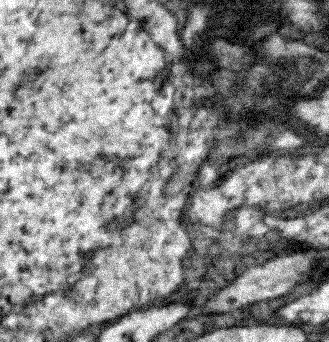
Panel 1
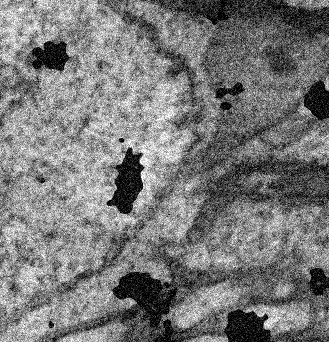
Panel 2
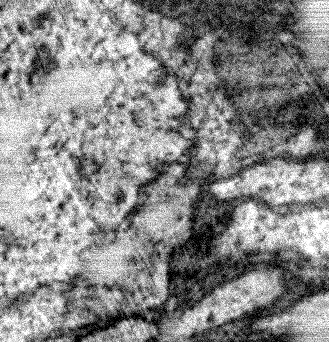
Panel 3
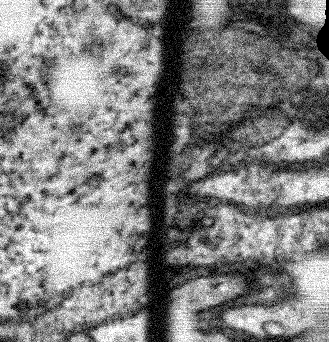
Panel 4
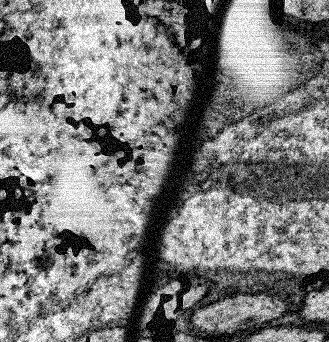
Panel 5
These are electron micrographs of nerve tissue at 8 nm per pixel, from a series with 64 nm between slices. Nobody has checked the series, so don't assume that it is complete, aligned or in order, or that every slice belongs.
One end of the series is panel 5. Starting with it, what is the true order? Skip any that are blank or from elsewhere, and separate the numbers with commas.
5, 2, 4, 3, 1

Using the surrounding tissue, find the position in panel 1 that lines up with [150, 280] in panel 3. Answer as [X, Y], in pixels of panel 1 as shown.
[158, 272]

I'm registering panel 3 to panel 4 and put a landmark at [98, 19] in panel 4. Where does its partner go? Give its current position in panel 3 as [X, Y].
[86, 8]

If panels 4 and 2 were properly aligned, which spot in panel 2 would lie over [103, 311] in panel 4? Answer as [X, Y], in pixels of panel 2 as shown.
[77, 318]

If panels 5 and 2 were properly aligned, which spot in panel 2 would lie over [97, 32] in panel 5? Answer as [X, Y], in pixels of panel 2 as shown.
[88, 31]

